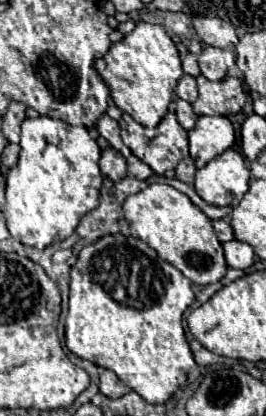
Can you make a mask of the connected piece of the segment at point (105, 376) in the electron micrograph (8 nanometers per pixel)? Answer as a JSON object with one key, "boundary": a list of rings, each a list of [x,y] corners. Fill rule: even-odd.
{"boundary":[[[100,369],[100,393],[110,399],[118,399],[126,393],[126,385],[116,377],[114,371]]]}

